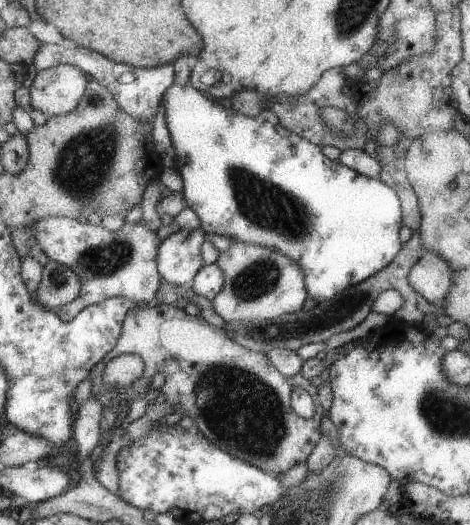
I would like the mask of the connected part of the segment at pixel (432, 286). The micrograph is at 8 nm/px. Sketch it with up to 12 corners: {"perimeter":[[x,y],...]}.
{"perimeter":[[424,252],[407,272],[409,287],[437,307],[449,294],[447,262]]}

